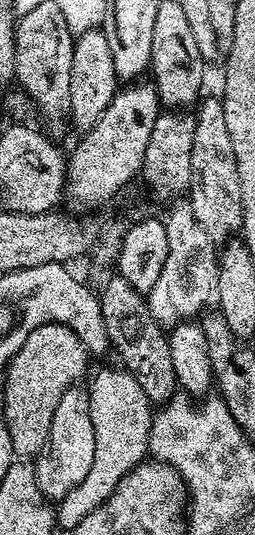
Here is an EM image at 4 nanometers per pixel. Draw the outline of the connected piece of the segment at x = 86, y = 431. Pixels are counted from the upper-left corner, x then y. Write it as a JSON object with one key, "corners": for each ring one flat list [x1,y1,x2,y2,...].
{"corners":[[73,387,61,395,61,403,57,403,57,411,53,411,53,423,49,423,49,439,38,457,34,458,37,487,48,501,58,503,69,491,77,487,89,467,93,464,94,433,90,419,90,395,83,387]]}

